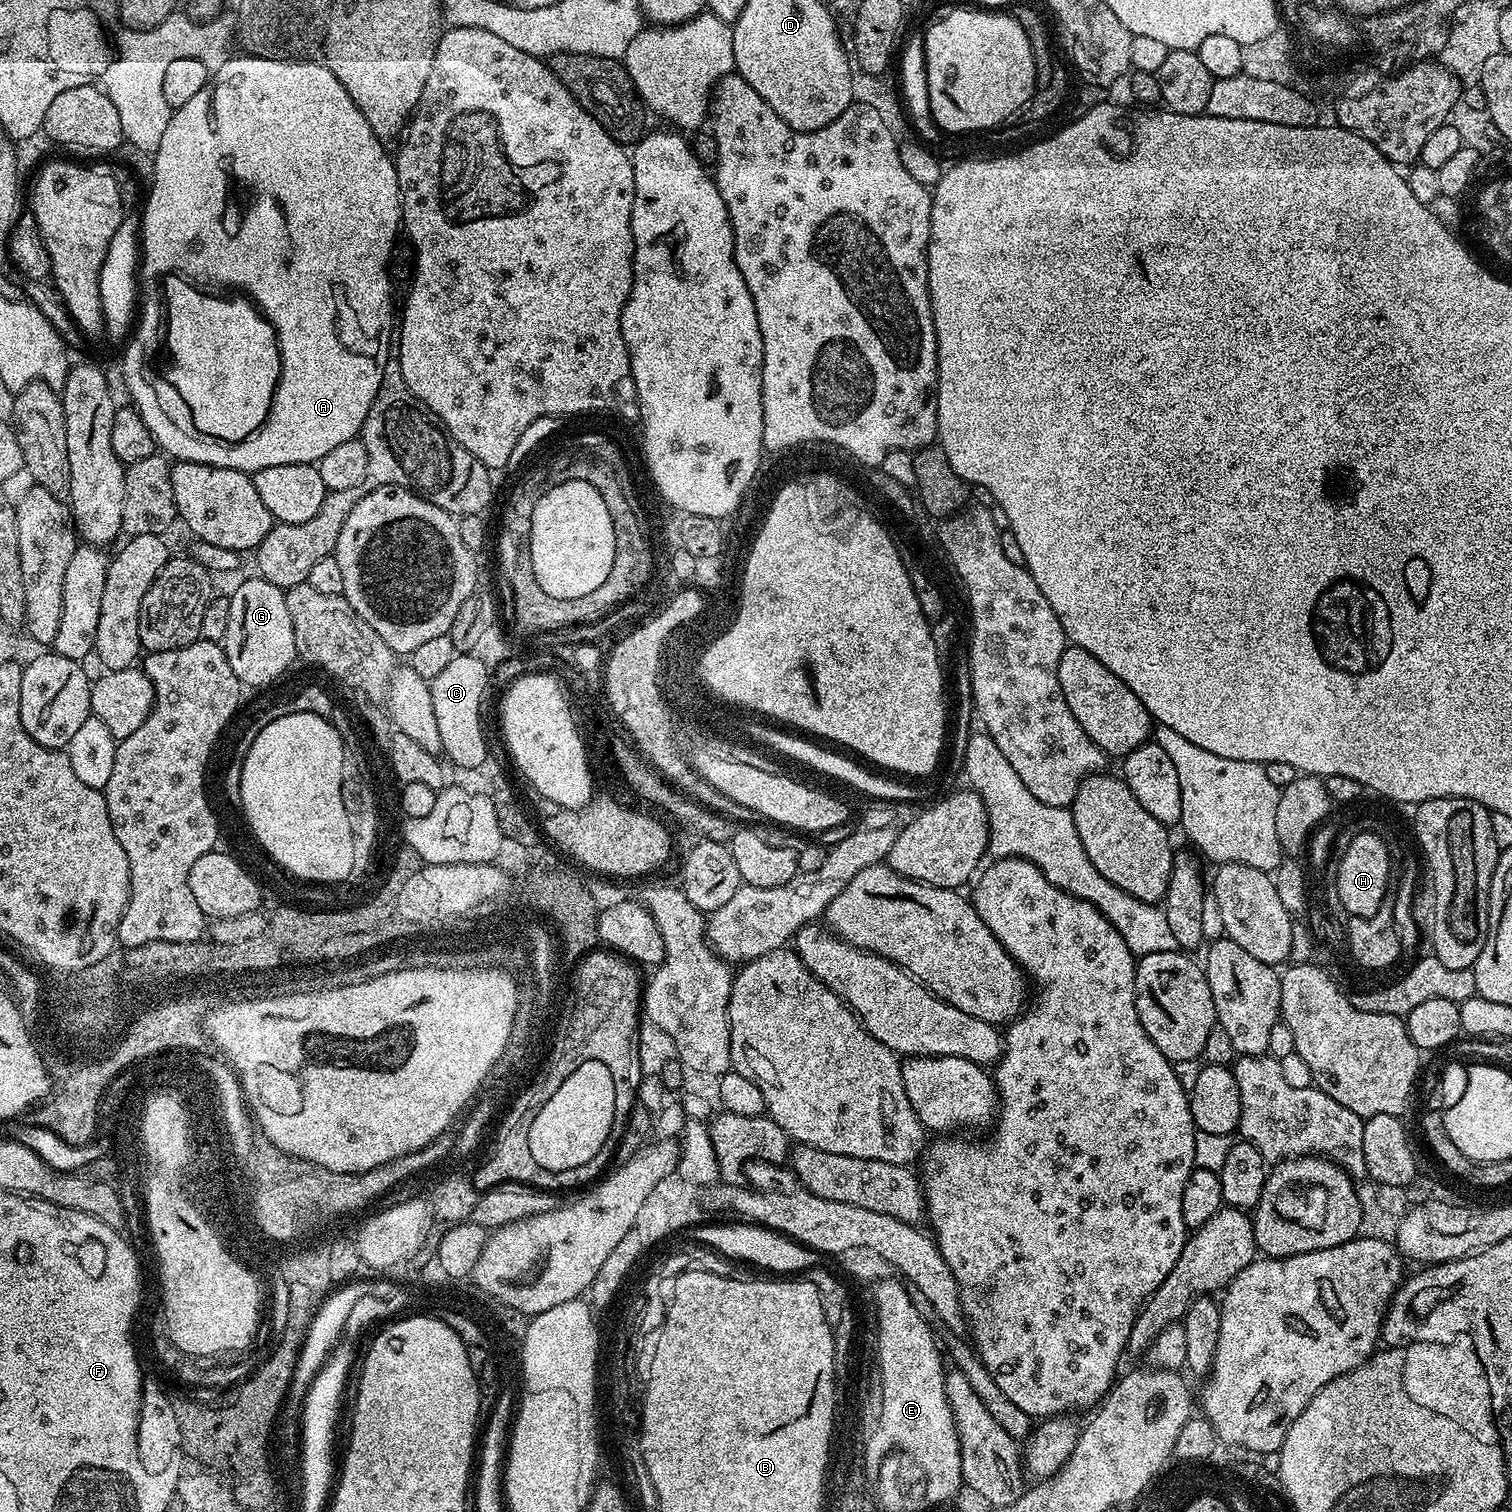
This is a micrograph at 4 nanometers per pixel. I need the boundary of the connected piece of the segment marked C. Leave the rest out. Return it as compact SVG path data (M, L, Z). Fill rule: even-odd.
M458 654L438 678L430 681L434 718L438 718L438 738L442 738L443 755L460 768L476 768L488 756L488 740L480 721L480 707L488 688L490 669L471 654Z

